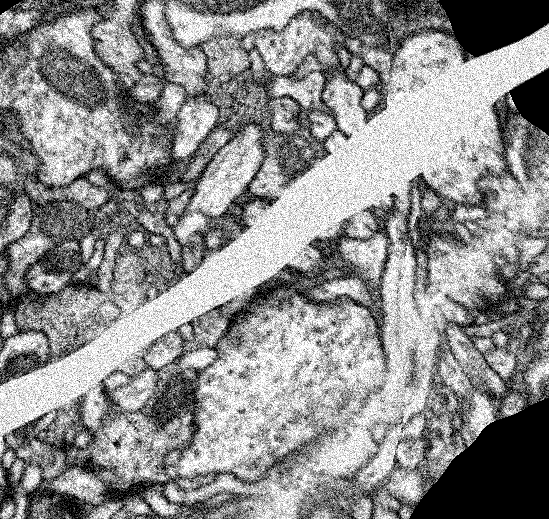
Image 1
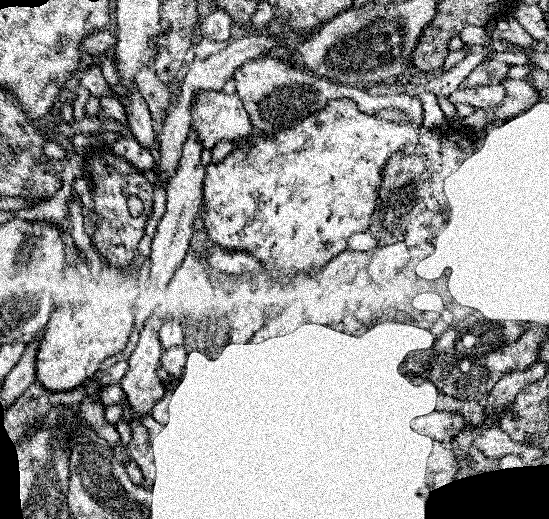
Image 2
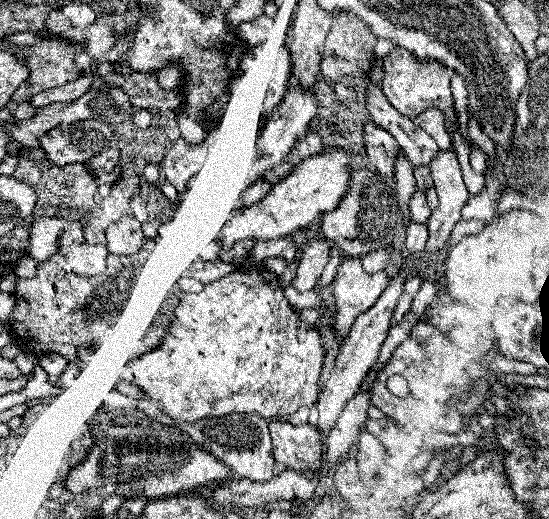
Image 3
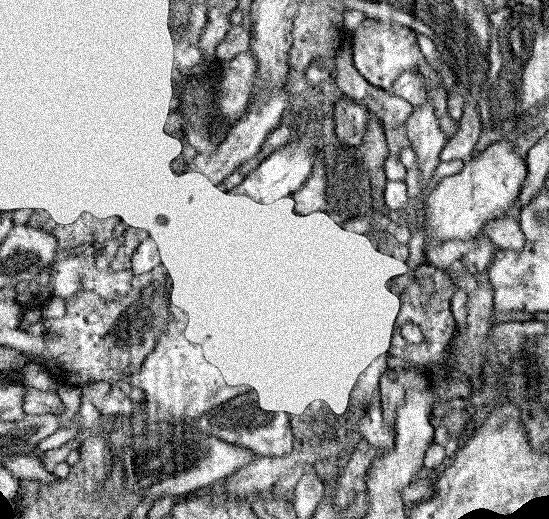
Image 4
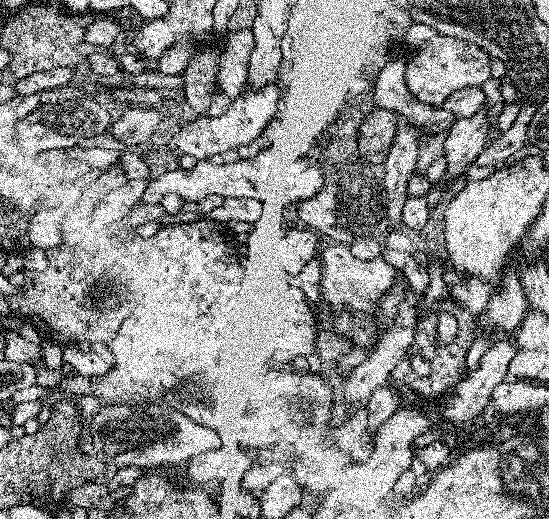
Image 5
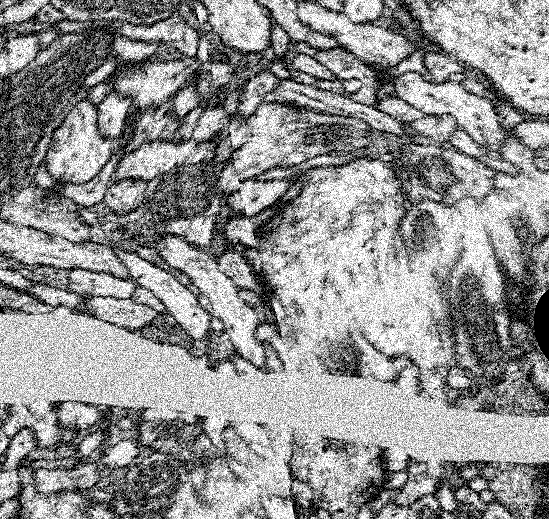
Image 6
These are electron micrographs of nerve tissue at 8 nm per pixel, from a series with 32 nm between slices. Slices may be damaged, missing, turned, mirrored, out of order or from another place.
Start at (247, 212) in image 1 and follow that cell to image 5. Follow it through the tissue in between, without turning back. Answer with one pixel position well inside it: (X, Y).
(292, 252)

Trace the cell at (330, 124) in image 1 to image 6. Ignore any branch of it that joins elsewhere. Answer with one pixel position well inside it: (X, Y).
(190, 122)

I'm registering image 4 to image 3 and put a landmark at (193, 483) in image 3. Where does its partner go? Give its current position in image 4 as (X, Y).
(210, 476)

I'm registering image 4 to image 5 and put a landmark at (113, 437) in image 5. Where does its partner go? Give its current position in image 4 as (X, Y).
(147, 469)

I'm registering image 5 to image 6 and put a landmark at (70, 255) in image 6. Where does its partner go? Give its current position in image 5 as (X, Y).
(265, 37)

